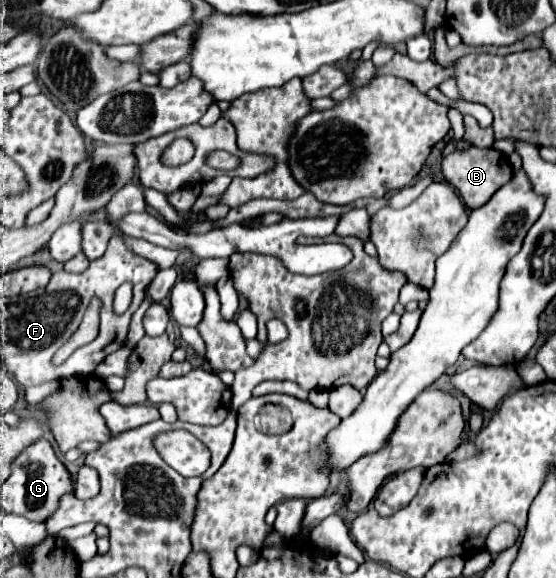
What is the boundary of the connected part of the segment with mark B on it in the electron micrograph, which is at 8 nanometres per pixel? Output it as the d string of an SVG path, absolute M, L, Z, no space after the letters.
M471 147L463 153L449 153L447 157L443 157L441 169L443 169L445 179L461 193L461 197L469 209L485 205L491 199L491 195L499 187L503 187L513 175L507 155L503 155L495 149L481 149L481 147Z

